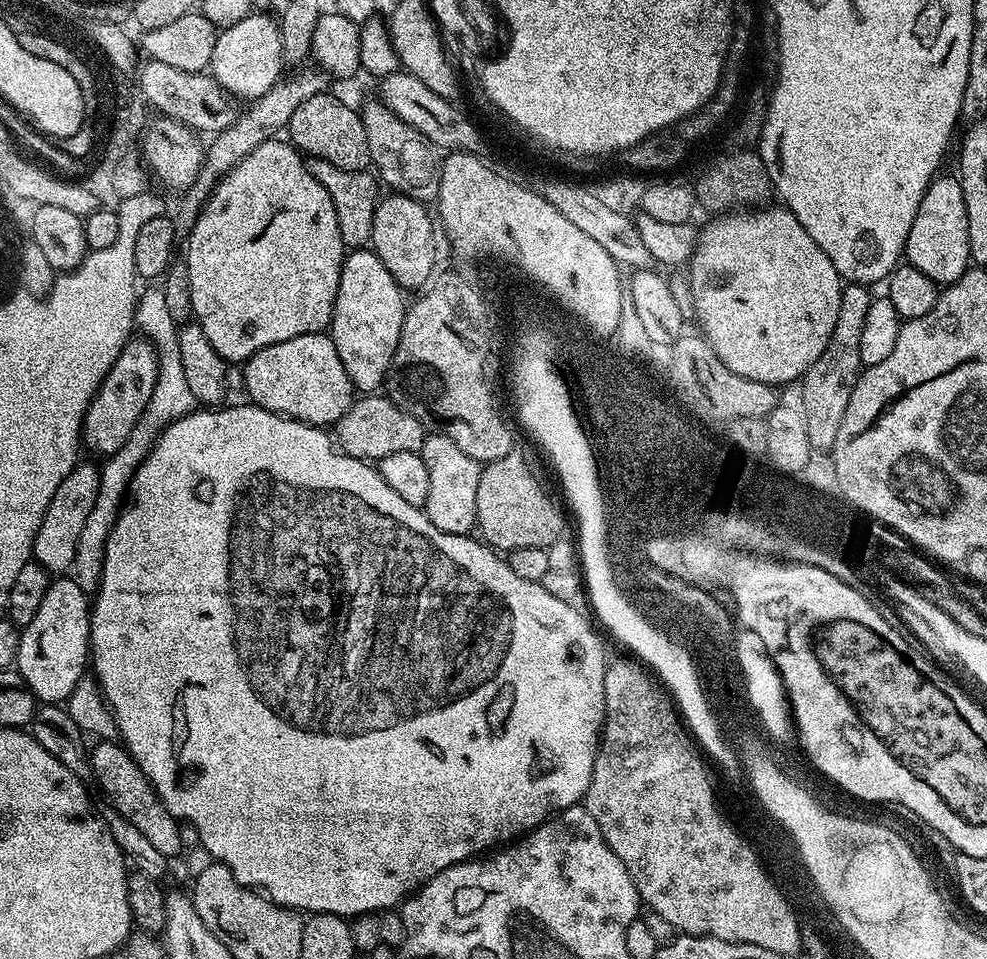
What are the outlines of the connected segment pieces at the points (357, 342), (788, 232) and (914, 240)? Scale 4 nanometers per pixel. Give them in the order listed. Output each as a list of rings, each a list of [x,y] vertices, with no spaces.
[[[367,247],[357,248],[349,251],[344,258],[344,265],[342,266],[342,274],[340,275],[340,281],[338,282],[338,294],[336,295],[336,301],[334,302],[334,314],[332,315],[332,322],[330,325],[330,335],[334,346],[338,350],[338,358],[342,358],[342,366],[346,366],[346,374],[350,378],[353,389],[360,394],[372,394],[377,391],[376,388],[385,383],[388,378],[388,371],[392,365],[392,359],[394,358],[394,350],[398,346],[400,341],[400,335],[402,334],[402,322],[404,321],[404,314],[406,311],[406,299],[404,300],[405,293],[402,291],[400,283],[394,278],[394,274],[390,274],[390,270],[386,270],[386,266],[382,266],[382,258],[378,258],[376,253],[369,250]]]
[[[783,206],[765,207],[763,210],[732,210],[727,214],[716,214],[711,217],[712,221],[698,232],[698,243],[694,253],[694,265],[696,264],[696,316],[704,327],[703,339],[714,350],[714,354],[734,374],[742,378],[754,378],[754,382],[762,382],[773,386],[788,384],[791,380],[799,381],[814,362],[818,362],[818,354],[826,350],[829,338],[834,332],[834,322],[838,322],[838,306],[840,305],[840,290],[842,281],[838,270],[834,270],[834,262],[822,254],[818,242],[806,234],[802,222],[794,218],[794,214]]]
[[[940,174],[929,184],[926,194],[922,194],[922,202],[918,206],[918,214],[914,214],[914,226],[910,226],[910,234],[904,243],[904,256],[907,263],[912,264],[926,278],[930,278],[937,286],[953,284],[970,267],[970,234],[966,226],[966,198],[962,198],[962,186],[955,175]]]

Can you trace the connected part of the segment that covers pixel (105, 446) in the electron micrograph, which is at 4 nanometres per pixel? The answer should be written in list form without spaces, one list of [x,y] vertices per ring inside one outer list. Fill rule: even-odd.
[[[147,338],[136,339],[129,339],[120,351],[84,415],[83,447],[97,452],[100,458],[107,458],[122,450],[122,442],[130,438],[130,430],[134,430],[138,418],[146,408],[146,402],[150,402],[154,394],[154,382],[158,382],[156,348]]]

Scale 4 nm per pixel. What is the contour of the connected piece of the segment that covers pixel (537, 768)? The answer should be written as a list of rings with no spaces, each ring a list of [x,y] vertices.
[[[251,402],[243,403],[236,404],[233,408],[201,407],[187,412],[173,424],[164,427],[155,446],[138,466],[130,489],[131,503],[121,508],[120,517],[114,522],[108,541],[104,544],[104,565],[94,593],[94,603],[90,608],[90,672],[91,675],[92,672],[96,675],[95,683],[116,721],[120,740],[142,774],[146,774],[146,778],[151,780],[152,789],[164,803],[165,810],[181,822],[188,819],[196,827],[205,850],[212,855],[209,857],[226,865],[238,883],[259,890],[276,904],[281,904],[284,908],[295,908],[301,914],[329,912],[345,918],[368,913],[380,914],[403,904],[427,880],[434,878],[442,870],[479,857],[497,846],[507,845],[543,824],[560,809],[571,808],[583,801],[590,786],[596,750],[600,746],[604,726],[604,648],[600,645],[599,634],[588,625],[588,620],[579,612],[579,607],[554,598],[554,594],[546,594],[546,590],[538,582],[518,578],[518,574],[510,570],[507,559],[497,549],[488,547],[479,539],[471,535],[459,536],[438,530],[423,508],[410,506],[410,502],[406,502],[402,494],[390,490],[379,467],[340,451],[333,437],[324,433],[327,431],[323,427],[304,424],[301,420],[290,420]]]

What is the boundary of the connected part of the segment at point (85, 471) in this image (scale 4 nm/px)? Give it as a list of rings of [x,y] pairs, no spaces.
[[[80,462],[74,470],[70,470],[70,474],[66,474],[66,478],[62,478],[62,486],[54,490],[54,498],[50,498],[50,506],[46,506],[42,526],[38,526],[32,547],[35,563],[42,565],[49,574],[64,574],[71,569],[78,546],[78,534],[82,534],[82,526],[86,526],[90,510],[94,510],[94,498],[98,498],[99,485],[100,468]]]

